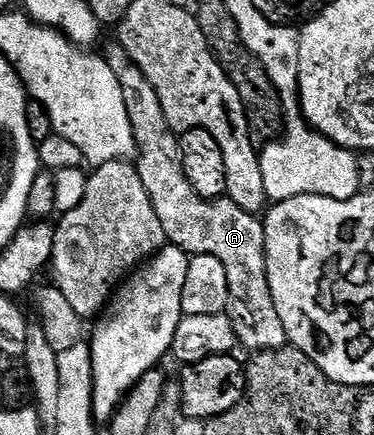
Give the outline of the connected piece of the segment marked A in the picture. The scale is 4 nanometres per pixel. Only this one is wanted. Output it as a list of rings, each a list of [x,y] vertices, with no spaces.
[[[111,42],[107,49],[101,52],[106,60],[109,70],[117,74],[117,83],[125,94],[125,111],[129,113],[129,126],[133,126],[135,151],[137,153],[137,167],[141,174],[141,182],[149,193],[149,202],[153,202],[153,210],[157,210],[157,218],[161,218],[161,230],[165,230],[167,244],[185,250],[187,255],[212,256],[225,266],[225,278],[229,278],[229,315],[232,320],[242,327],[238,329],[237,340],[255,352],[268,352],[274,348],[286,348],[289,341],[285,334],[285,326],[281,326],[281,317],[277,315],[277,306],[273,306],[273,294],[269,290],[267,277],[267,263],[265,262],[265,234],[263,222],[258,215],[241,210],[231,200],[220,198],[218,200],[203,200],[189,186],[189,178],[185,178],[183,169],[183,151],[179,148],[179,136],[171,129],[165,118],[165,110],[161,110],[161,98],[157,98],[157,90],[153,90],[149,78],[141,74],[141,66],[129,58],[125,46],[118,42]]]

